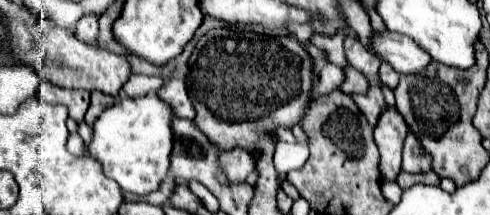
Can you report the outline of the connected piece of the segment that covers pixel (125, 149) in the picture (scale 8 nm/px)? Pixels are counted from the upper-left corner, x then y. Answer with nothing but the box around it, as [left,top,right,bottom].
[88,92,174,196]

